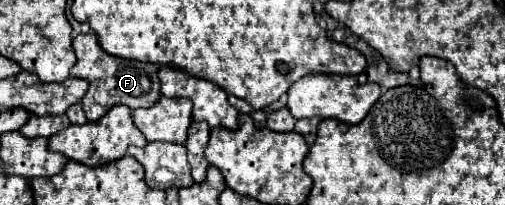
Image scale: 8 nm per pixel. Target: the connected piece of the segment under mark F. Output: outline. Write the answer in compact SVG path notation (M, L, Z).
M94 33L88 35L76 35L72 41L72 47L76 51L76 65L70 69L72 77L84 77L90 83L90 89L82 97L82 107L88 117L88 121L98 121L106 111L114 105L126 105L130 109L140 107L152 107L160 99L160 79L158 79L158 65L156 63L140 63L130 59L120 59L114 55L108 55Z

